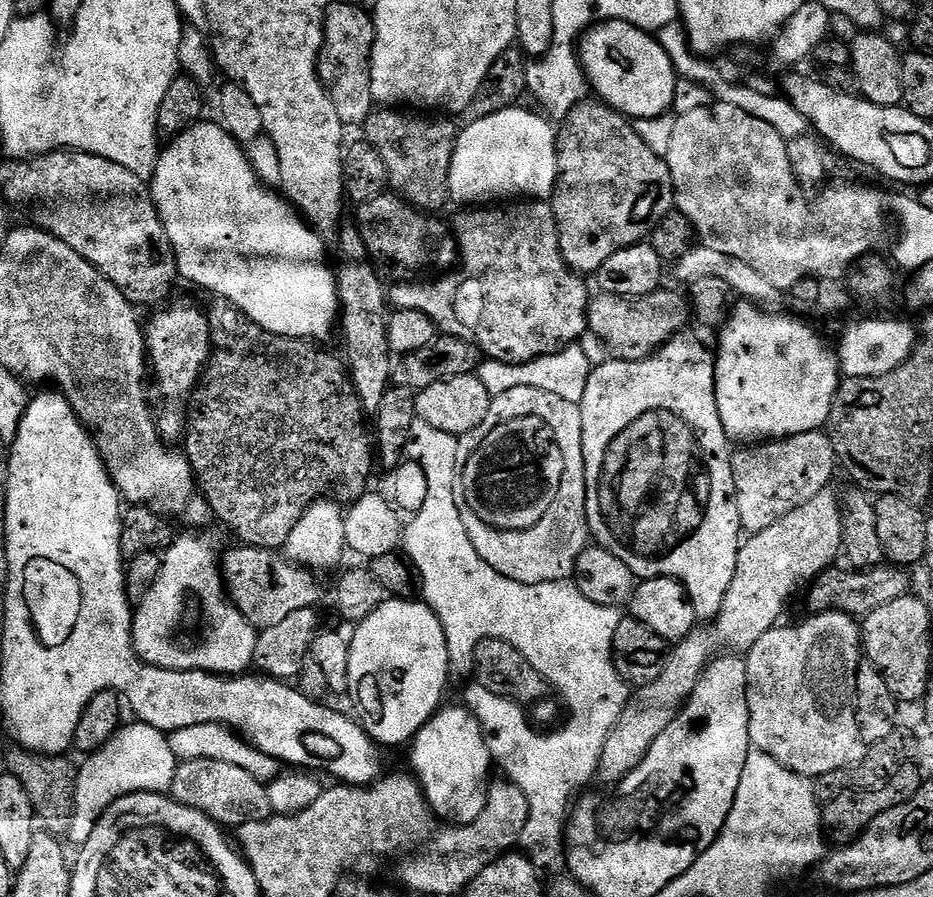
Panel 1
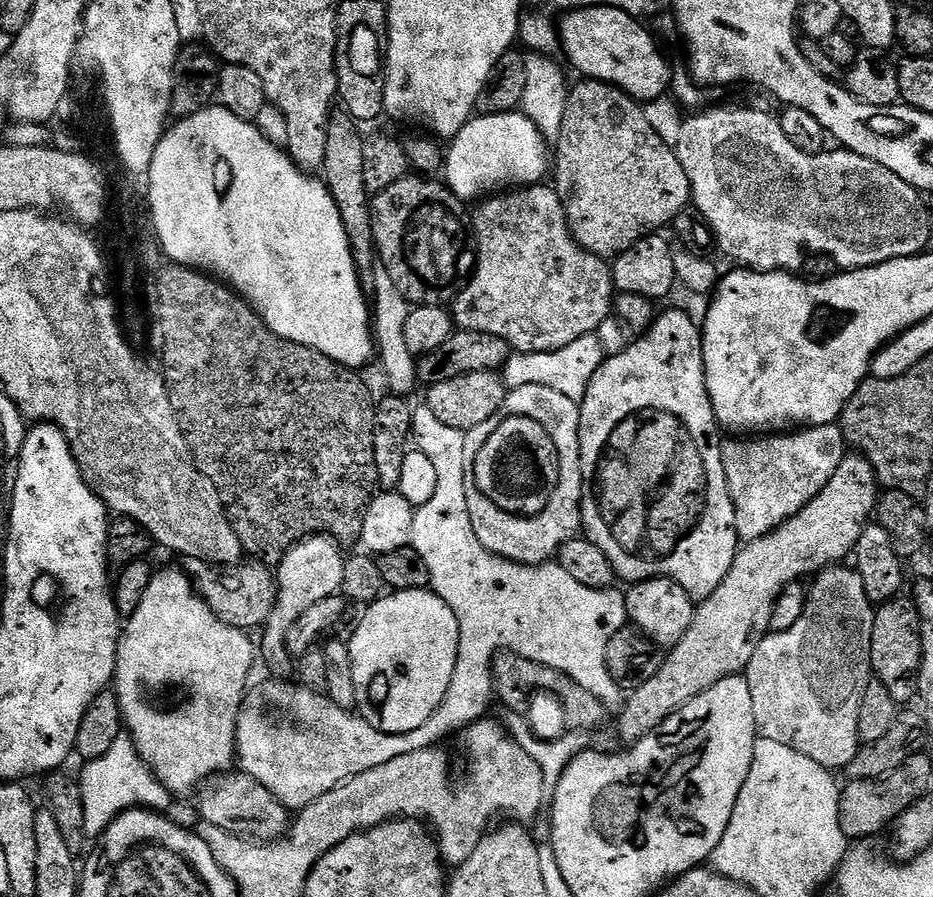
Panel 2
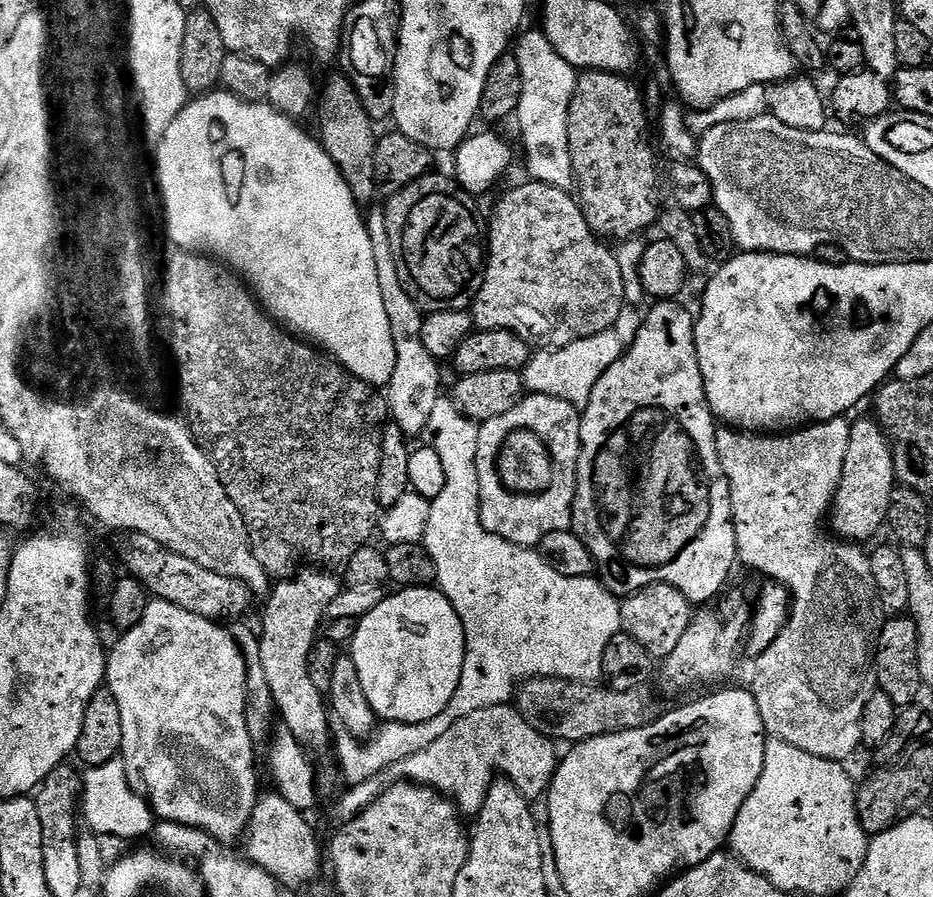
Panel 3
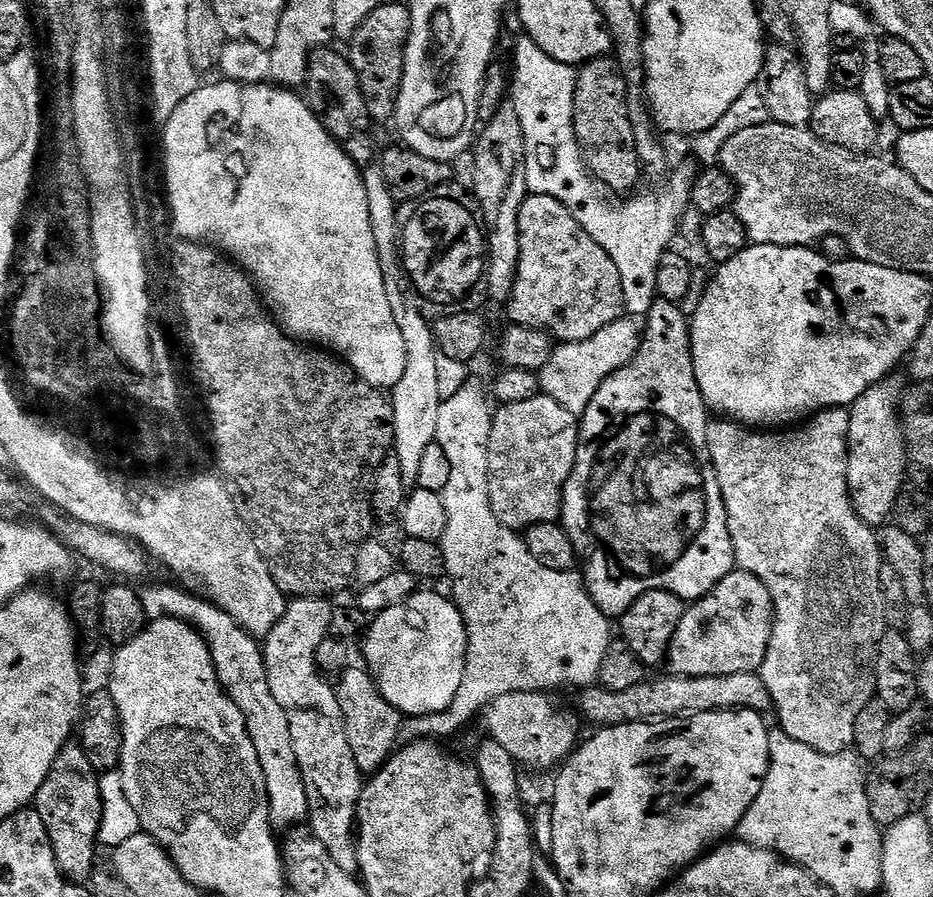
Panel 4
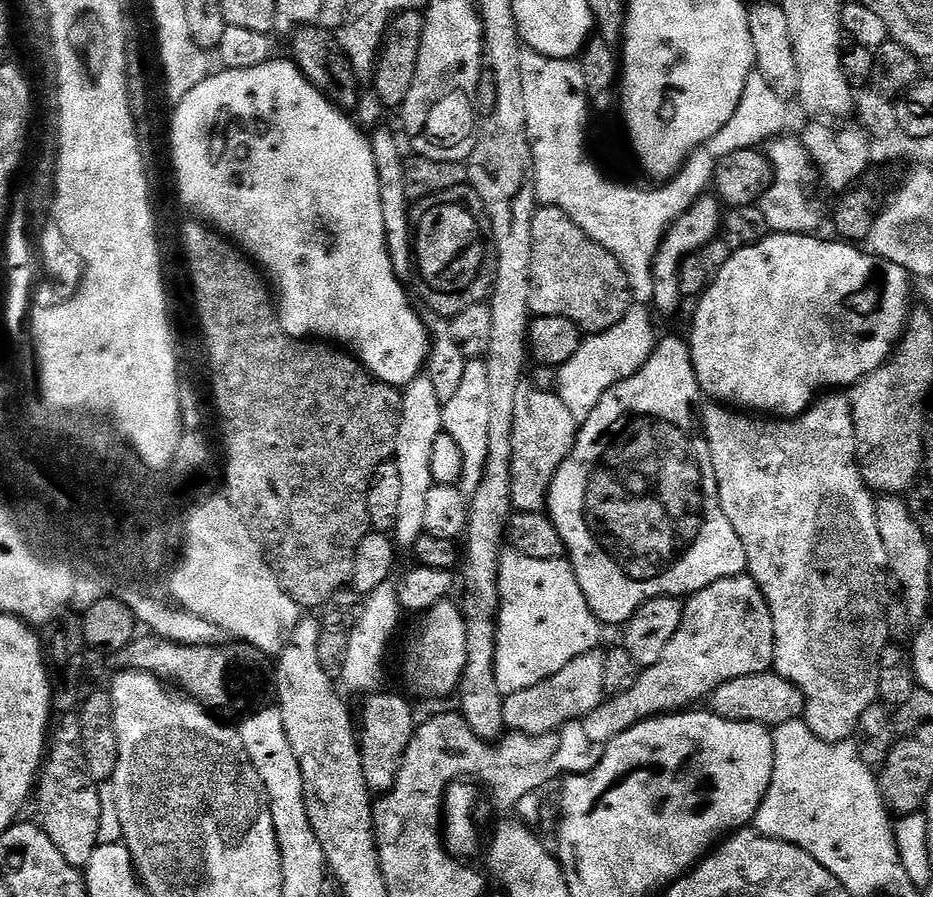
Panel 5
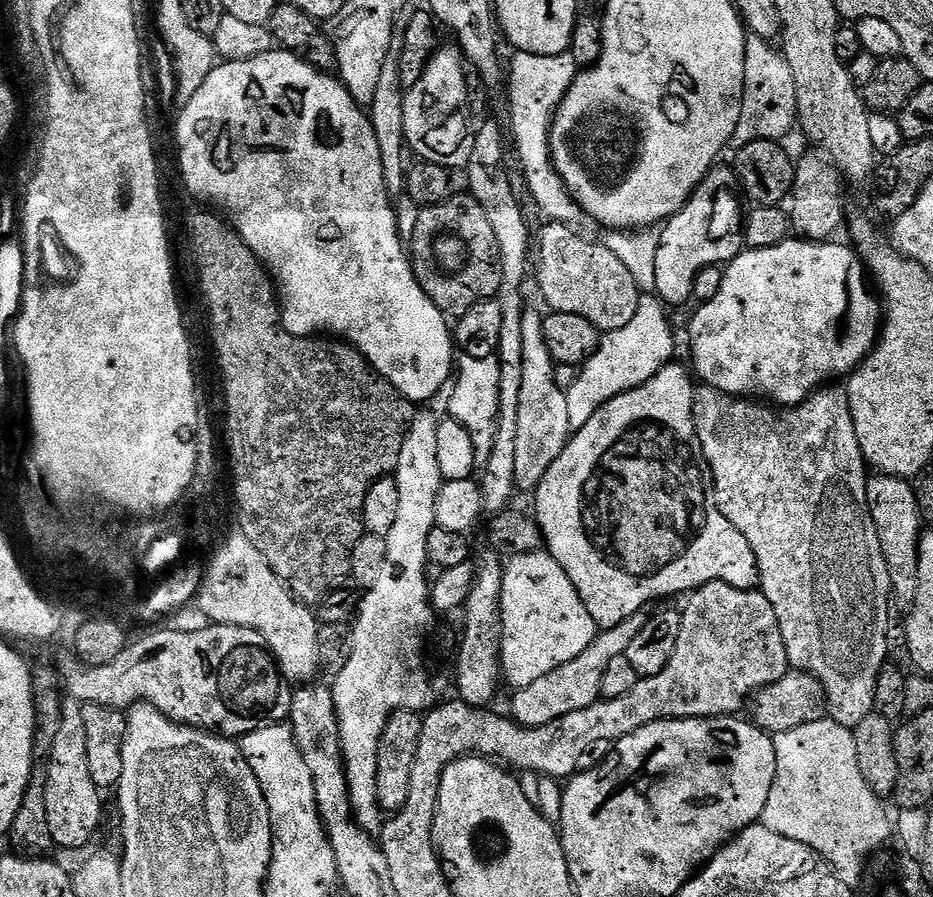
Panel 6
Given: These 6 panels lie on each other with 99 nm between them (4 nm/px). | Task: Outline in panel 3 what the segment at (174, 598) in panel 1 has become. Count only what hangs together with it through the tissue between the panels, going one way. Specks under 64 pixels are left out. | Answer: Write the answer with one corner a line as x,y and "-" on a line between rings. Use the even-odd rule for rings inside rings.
153,599
146,606
146,614
142,614
142,622
138,626
127,629
124,636
116,645
111,645
107,653
108,667
106,669
106,688
114,694
118,702
118,710
122,710
122,746
120,756
126,766
126,774
130,786
147,800
153,813
160,820
178,822
187,828
197,828
206,834
210,834
215,840
225,846
239,841
248,831
250,814
254,814
254,806
258,799
256,792
256,752
254,741
248,723
246,722
246,710
248,709
248,667
244,661
244,655
236,645
236,639
231,631
223,623
215,620
207,620
198,614
190,614
190,610
182,610
182,606
174,606
165,600

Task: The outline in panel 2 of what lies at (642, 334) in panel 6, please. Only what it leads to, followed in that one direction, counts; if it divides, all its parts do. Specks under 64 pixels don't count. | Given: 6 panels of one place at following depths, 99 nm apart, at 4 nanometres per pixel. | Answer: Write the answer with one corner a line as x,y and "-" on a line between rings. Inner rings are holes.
595,335
583,336
578,338
578,342
570,342
570,346
562,346
562,350
509,355
502,369
502,379
508,390
518,386
550,386
550,390
558,390
558,394
566,394
566,398
579,402
583,400
594,374
604,365
605,359

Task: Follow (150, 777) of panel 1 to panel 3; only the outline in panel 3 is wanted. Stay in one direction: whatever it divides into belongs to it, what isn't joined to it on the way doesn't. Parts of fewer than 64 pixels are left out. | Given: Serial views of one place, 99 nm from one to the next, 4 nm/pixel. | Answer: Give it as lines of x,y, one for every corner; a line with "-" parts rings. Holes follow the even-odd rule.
117,758
106,762
97,768
88,768
83,773
84,790
82,793
82,820
84,820
89,829
95,832
101,838
107,836
117,836
120,840
136,840
139,836
147,837
154,827
154,813
152,807
148,804
143,796
139,796
132,789
126,774
126,766
123,759

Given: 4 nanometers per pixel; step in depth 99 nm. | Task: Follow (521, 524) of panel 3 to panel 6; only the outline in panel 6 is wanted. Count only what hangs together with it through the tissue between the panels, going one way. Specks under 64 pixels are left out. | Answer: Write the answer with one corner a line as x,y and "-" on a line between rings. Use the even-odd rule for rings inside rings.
532,306
525,307
522,318
522,392
518,402
518,450
514,450
514,478
521,493
535,493
542,478
546,478
546,470
554,466
558,454
562,454
574,432
566,407
568,393
555,382
556,367
550,350
546,350
544,316
536,313

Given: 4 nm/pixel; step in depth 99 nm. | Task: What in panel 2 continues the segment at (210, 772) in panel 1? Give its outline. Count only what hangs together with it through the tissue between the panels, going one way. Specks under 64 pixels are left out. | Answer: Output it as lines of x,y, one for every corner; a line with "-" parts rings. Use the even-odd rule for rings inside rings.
237,771
233,774
218,774
209,777
199,789
196,804
200,807
199,819
206,824
213,824
227,832
237,833
245,838
257,842
278,840
287,833
290,827
290,812
254,778
245,772

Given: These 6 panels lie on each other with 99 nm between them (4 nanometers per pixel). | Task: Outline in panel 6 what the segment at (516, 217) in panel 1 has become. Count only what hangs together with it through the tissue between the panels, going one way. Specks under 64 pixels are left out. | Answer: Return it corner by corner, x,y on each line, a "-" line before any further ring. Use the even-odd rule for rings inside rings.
551,222
543,225
545,228
540,232
540,249
534,252
534,280
544,295
547,306
553,312
562,314
578,314
578,318
586,318
601,333
607,334
614,330
622,330
630,318
638,310
638,302
641,298
640,287
634,282
634,274
622,266
622,262
602,242
596,244
587,235
570,230
561,224

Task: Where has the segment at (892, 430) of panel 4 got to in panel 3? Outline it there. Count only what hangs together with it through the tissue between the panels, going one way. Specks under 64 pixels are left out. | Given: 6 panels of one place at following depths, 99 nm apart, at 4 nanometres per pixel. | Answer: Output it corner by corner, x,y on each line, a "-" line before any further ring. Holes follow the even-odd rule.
875,419
855,421
850,430
850,446
846,446
846,462
842,462
842,478
830,509
831,531
839,539
865,542
879,528
885,527
890,510
890,494
898,486
894,458
888,437

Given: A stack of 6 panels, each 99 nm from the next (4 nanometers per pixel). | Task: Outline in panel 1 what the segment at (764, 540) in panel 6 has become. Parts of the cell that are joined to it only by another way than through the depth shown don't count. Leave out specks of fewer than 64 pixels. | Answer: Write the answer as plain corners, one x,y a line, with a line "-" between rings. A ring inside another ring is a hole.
827,431
807,432
787,436
784,440
760,442
733,451
732,473
736,500
743,512
745,525
756,524
757,529
778,522
791,508
802,506
833,482
838,457
-
817,612
807,617
809,620
801,622
797,628
784,628
777,626
771,628
748,653
748,713
750,714
750,738
751,747
758,752
765,752
774,757
782,766
789,768
800,776
815,778
822,774
830,774
830,770
849,768
851,764
857,764
863,758
866,745
862,734
858,730
858,718
856,717
856,687
858,686
858,670
862,663
862,628
857,617
848,616
845,612

